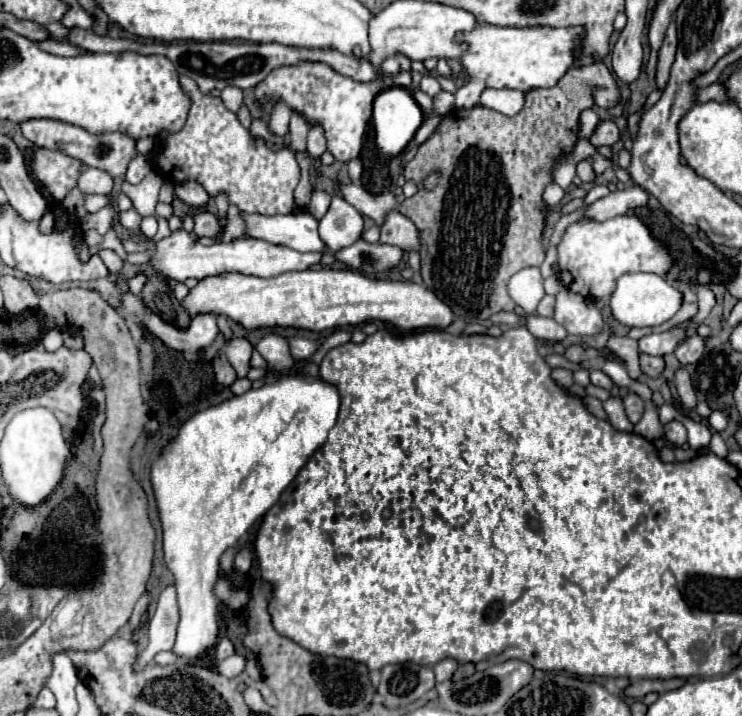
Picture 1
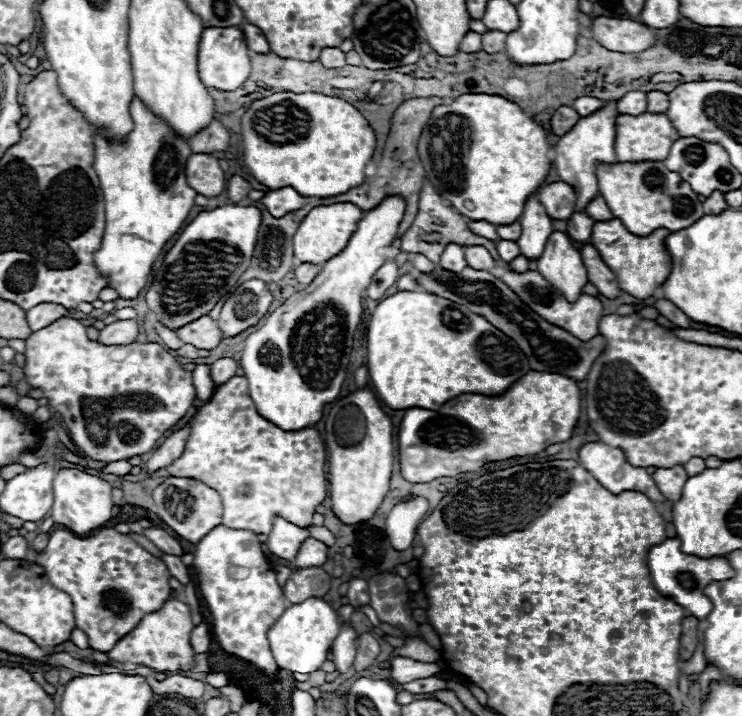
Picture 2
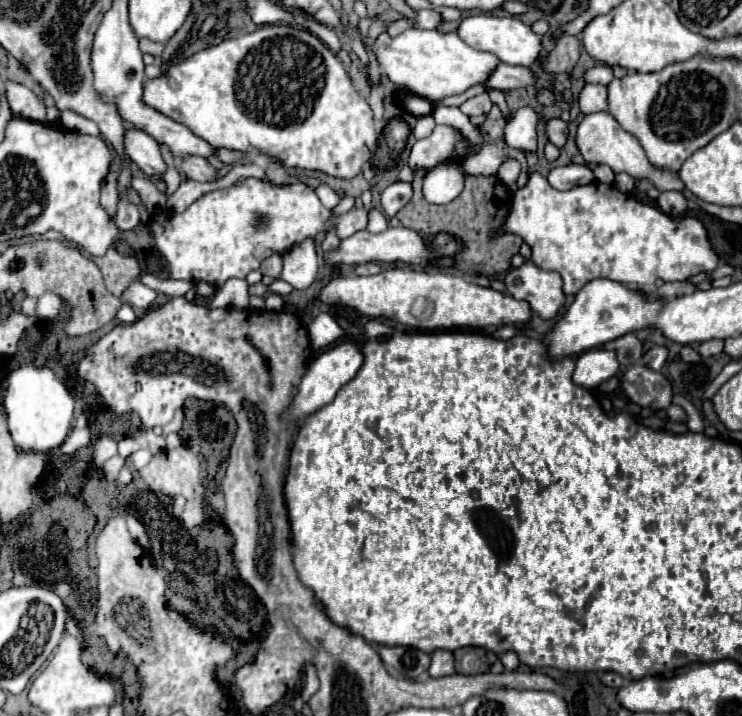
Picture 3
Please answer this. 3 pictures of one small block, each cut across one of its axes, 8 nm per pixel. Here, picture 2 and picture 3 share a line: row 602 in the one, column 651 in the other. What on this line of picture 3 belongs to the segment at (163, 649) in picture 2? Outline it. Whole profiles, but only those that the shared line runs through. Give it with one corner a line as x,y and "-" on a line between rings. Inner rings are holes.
594,112
594,114
588,114
584,116
584,120
580,122
578,126
578,132
576,132
576,144
578,144
578,150
580,154
584,156
584,160
588,164
606,164
610,166
616,174
620,172
626,172
630,174
632,178
636,180
646,180
650,182
656,190
664,192
664,190
676,190
676,192
684,192
684,182
680,180
680,176
672,170
664,170
664,168
656,168
648,162
640,142
636,136
632,136
630,132
626,132
616,120
612,114
608,112

